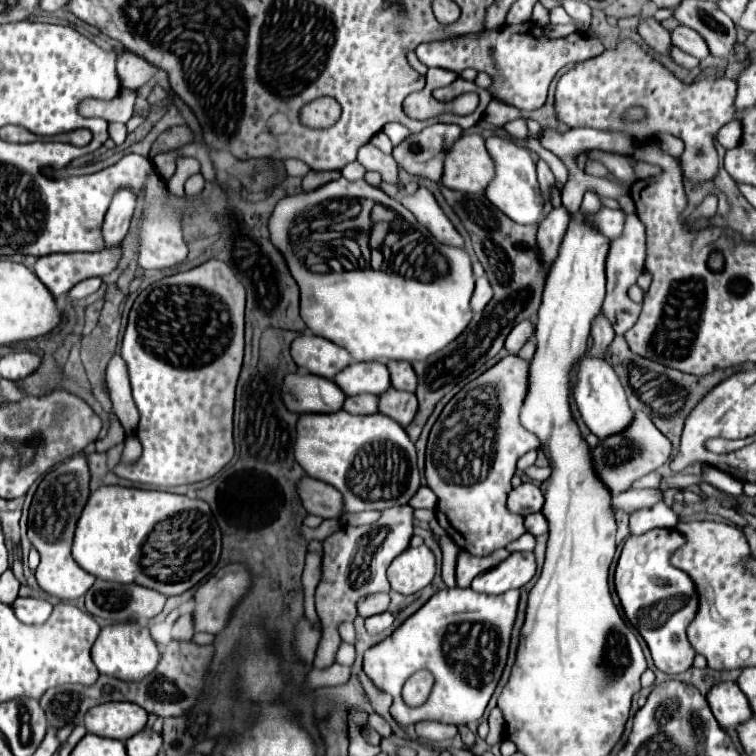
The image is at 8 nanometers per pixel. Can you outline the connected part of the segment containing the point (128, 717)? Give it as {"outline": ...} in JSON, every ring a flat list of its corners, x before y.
{"outline":[[129,701,103,703,85,715,85,727,89,733,117,741,127,741,133,733,139,733,145,723,147,713]]}

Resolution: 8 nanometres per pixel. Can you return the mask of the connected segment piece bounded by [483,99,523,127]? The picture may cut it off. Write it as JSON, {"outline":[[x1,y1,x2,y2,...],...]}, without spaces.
{"outline":[[493,99,487,109,485,109,485,117,483,117,487,123,495,125,495,127,503,127,507,121,513,121,513,119,523,119,523,113,515,107,509,107,505,103,499,103,497,99]]}

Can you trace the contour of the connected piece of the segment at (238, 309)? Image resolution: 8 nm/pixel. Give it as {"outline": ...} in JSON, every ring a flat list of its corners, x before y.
{"outline":[[217,259,165,277,139,293,129,313,121,357,127,363,133,401,141,415,137,437,143,453,131,465,117,463,115,475,133,483,175,487,205,481,233,459,233,401,243,363,243,311,245,287,241,287,231,267]]}

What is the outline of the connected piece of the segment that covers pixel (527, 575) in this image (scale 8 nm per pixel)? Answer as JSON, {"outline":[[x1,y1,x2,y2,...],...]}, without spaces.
{"outline":[[533,551,511,553,509,559,499,563,497,567,477,575,471,583,471,589,477,593,505,593,509,589,519,589,533,579,537,571]]}

